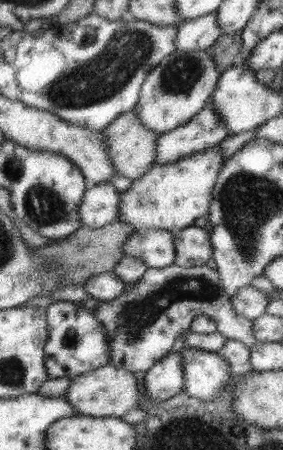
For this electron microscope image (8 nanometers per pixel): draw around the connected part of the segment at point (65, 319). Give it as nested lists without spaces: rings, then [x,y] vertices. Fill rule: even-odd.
[[[57,301],[46,308],[48,338],[46,341],[45,368],[51,378],[74,378],[75,376],[90,372],[112,361],[111,346],[107,342],[107,328],[95,316],[93,308],[87,309],[71,301]]]

